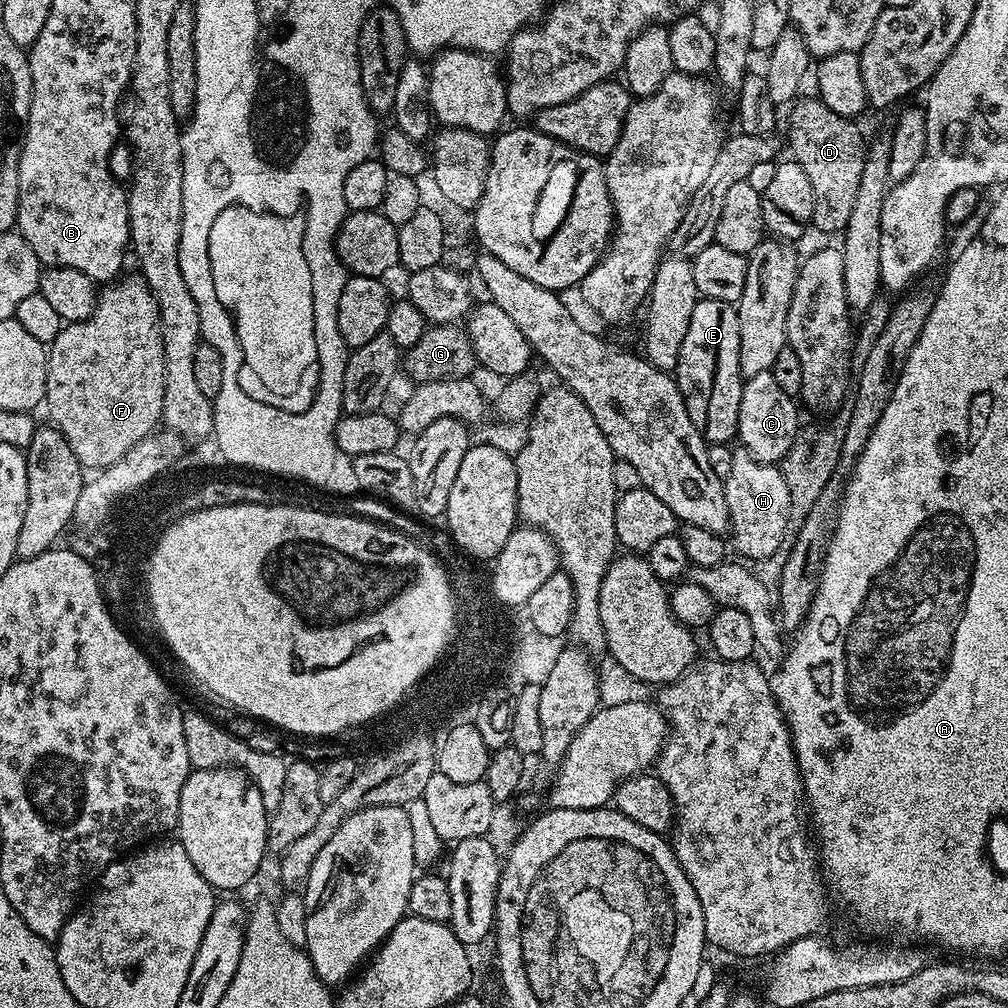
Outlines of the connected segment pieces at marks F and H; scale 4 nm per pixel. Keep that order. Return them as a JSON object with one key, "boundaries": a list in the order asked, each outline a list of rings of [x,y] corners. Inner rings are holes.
{"boundaries":[[[[140,274],[134,276],[125,275],[115,282],[99,289],[96,297],[96,308],[90,314],[90,318],[79,320],[73,324],[65,323],[61,327],[58,338],[48,348],[48,377],[46,378],[46,409],[52,415],[51,423],[64,436],[64,442],[68,443],[74,454],[79,458],[85,469],[103,470],[108,465],[118,462],[138,442],[142,442],[147,436],[153,435],[155,424],[161,423],[164,414],[164,387],[166,386],[166,358],[164,357],[164,339],[160,333],[160,311],[156,305],[154,294],[148,288],[144,277]]],[[[740,446],[733,451],[730,474],[723,481],[733,546],[745,556],[745,561],[752,560],[748,562],[770,558],[770,554],[782,546],[782,538],[788,533],[790,490],[786,478],[777,465],[758,462]]]]}

